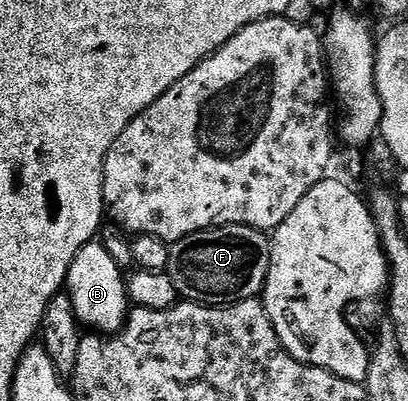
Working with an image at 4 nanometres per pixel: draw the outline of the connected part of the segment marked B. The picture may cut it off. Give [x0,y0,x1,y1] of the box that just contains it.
[65,240,131,335]

